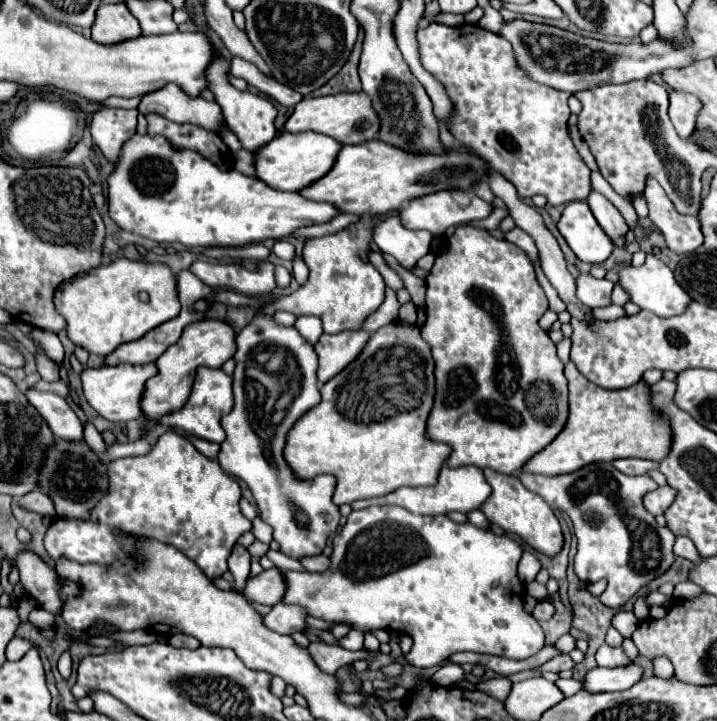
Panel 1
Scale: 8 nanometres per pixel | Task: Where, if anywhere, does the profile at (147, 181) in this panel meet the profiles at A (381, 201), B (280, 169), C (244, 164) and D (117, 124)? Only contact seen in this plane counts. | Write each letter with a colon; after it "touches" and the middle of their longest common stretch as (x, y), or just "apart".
A: touches (319, 202)
B: touches (274, 188)
C: touches (242, 172)
D: touches (122, 146)

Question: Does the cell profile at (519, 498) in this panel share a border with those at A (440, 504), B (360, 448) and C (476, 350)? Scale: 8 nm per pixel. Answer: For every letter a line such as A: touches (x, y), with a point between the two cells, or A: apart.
A: touches (489, 486)
B: apart
C: touches (498, 472)

